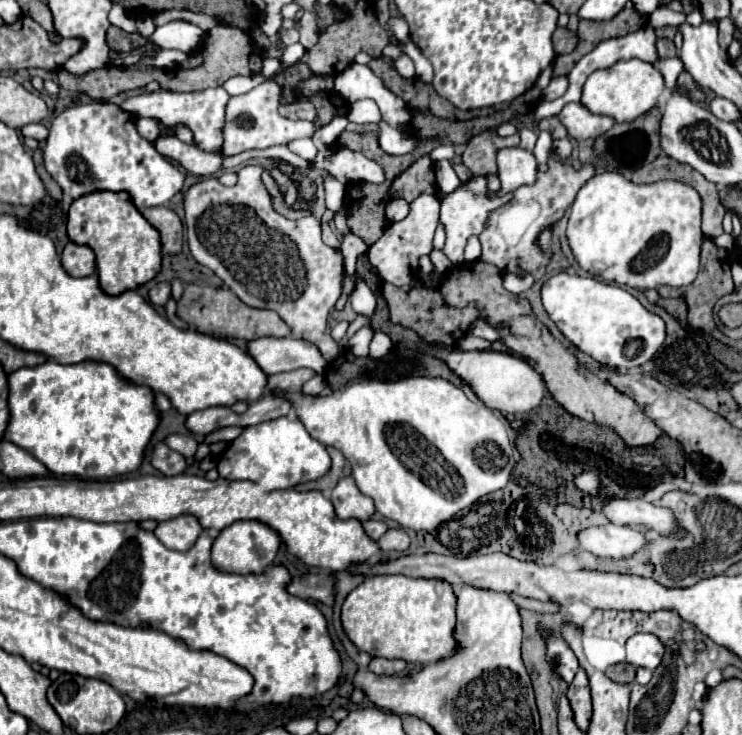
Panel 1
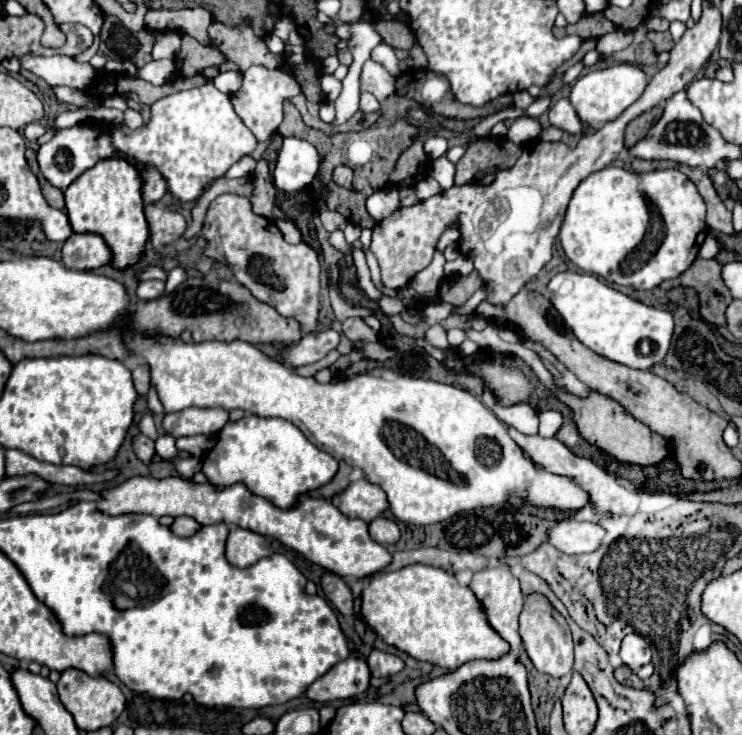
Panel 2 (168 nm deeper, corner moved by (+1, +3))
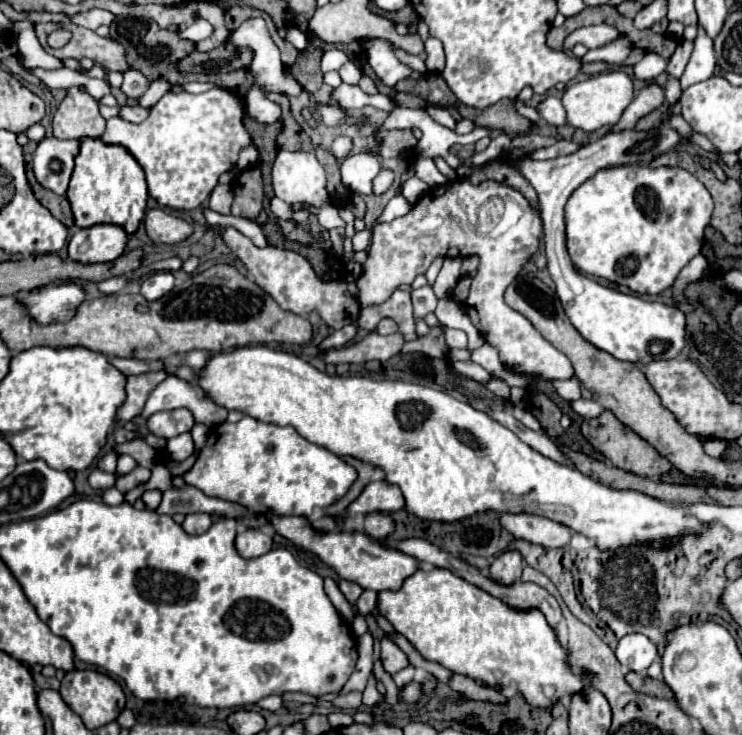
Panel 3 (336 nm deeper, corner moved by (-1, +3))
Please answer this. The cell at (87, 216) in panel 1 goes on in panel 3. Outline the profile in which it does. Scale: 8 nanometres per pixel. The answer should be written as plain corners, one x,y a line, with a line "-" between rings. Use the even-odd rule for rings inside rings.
80,137
78,141
80,149
74,157
74,173
66,193
72,205
74,223
78,227
92,227
98,223
122,225
132,235
144,217
148,199
142,167
122,145
108,145
94,137

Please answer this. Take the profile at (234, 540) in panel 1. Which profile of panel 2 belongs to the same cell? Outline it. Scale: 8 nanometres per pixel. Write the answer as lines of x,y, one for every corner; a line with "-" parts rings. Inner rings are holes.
234,527
226,539
226,559
234,567
250,567
270,555
270,539
250,529

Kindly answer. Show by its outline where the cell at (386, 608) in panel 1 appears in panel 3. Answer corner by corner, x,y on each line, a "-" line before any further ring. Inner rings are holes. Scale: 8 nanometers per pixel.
418,569
404,581
400,591
380,591
378,601
380,615
384,615
394,625
394,629
408,639
426,661
436,661
452,673
466,675
490,687
508,687
510,683
516,683
518,691
524,695
524,701
532,707
552,707
558,699
572,697
576,693
582,695
584,689
592,685
592,673
572,673
572,667
566,661
568,651
560,645
554,629
538,609
512,609
490,593
478,589
476,585
464,581
462,577
456,577
452,571

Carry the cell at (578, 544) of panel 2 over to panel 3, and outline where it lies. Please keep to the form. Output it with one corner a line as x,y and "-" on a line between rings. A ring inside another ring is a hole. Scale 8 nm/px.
504,513
500,517
500,525
514,537
526,539
530,543
536,543
548,549
564,547
572,537
572,531
566,531
566,527
562,527
560,523
554,523
546,517
530,515
530,513
518,513
518,515

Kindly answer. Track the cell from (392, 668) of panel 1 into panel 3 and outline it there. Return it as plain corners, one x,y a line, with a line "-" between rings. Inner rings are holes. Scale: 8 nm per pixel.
384,637
382,639
382,663
384,663
384,669
390,675
394,675
394,673
398,673
400,669
404,669
408,665
408,657
394,641

